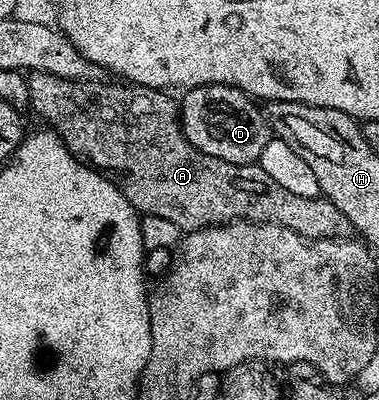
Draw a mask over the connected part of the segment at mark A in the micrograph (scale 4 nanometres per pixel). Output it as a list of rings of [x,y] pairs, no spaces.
[[[41,71],[31,72],[26,82],[30,111],[48,122],[45,124],[64,142],[73,157],[104,174],[141,216],[166,217],[166,221],[174,221],[174,225],[178,225],[184,233],[222,223],[247,221],[282,225],[286,229],[294,229],[294,233],[307,239],[347,239],[353,234],[350,221],[342,209],[338,209],[329,199],[298,197],[282,189],[282,185],[277,185],[258,165],[234,165],[194,149],[194,145],[190,145],[182,133],[177,100],[171,99],[167,90],[137,87],[124,81],[108,83],[63,79]]]

